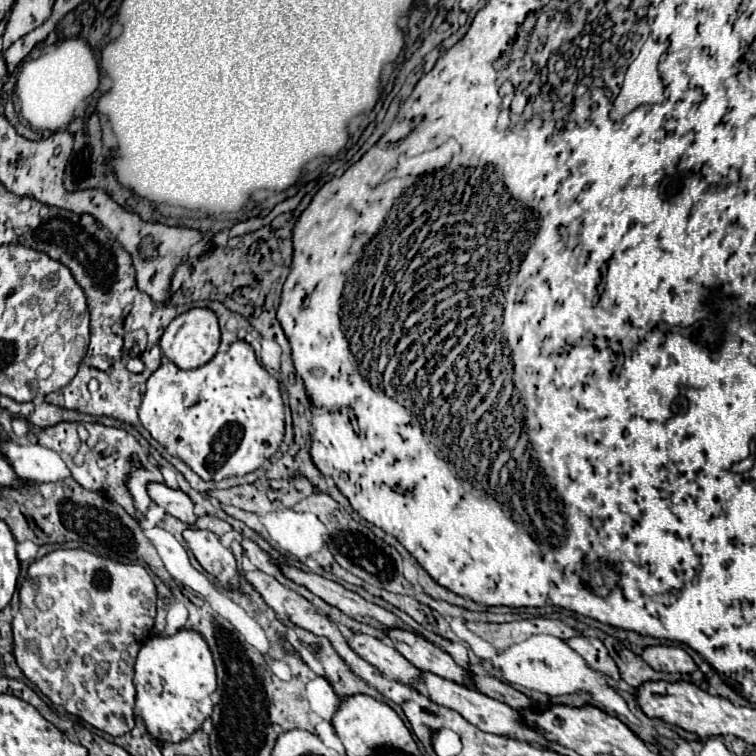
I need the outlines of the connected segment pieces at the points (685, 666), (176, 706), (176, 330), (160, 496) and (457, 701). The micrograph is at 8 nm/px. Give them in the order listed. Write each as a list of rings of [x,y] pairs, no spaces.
[[[648,646],[640,656],[650,668],[660,672],[690,674],[696,670],[694,660],[682,648],[676,646]]]
[[[178,630],[174,636],[152,636],[138,652],[136,664],[134,664],[136,676],[136,716],[140,716],[146,724],[146,730],[160,742],[180,742],[186,740],[190,734],[200,730],[202,722],[212,714],[212,694],[216,692],[216,670],[214,660],[210,656],[210,648],[202,636],[194,630]]]
[[[190,308],[184,314],[176,316],[168,328],[162,334],[160,340],[160,348],[162,354],[172,360],[178,368],[190,370],[190,368],[198,368],[204,366],[206,362],[210,362],[218,350],[220,344],[220,328],[218,328],[218,318],[214,316],[212,310],[208,308]]]
[[[148,482],[146,490],[148,490],[148,496],[158,506],[162,506],[170,516],[174,516],[174,518],[178,518],[190,526],[194,524],[196,516],[192,512],[192,500],[180,488],[174,490],[174,488],[160,484],[160,482]]]
[[[422,672],[422,688],[420,688],[420,690],[422,690],[432,702],[436,702],[436,704],[440,704],[440,706],[444,706],[444,708],[450,708],[450,710],[460,712],[468,722],[472,722],[474,726],[482,728],[484,732],[502,734],[502,736],[512,736],[512,738],[516,738],[516,740],[522,740],[522,742],[528,742],[528,744],[534,744],[534,746],[546,746],[546,744],[548,744],[542,734],[538,734],[536,730],[526,728],[526,726],[520,722],[520,714],[518,714],[514,708],[510,708],[510,706],[506,706],[506,704],[502,704],[502,702],[498,702],[498,700],[494,700],[494,698],[490,698],[490,696],[478,692],[476,688],[470,688],[470,686],[464,686],[464,684],[458,684],[458,682],[440,678],[440,676],[432,674],[432,672]]]

